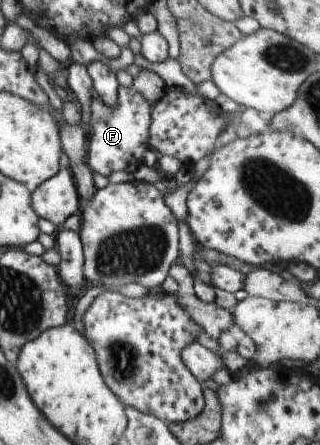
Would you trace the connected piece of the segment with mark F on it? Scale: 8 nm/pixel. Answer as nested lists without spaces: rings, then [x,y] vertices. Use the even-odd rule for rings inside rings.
[[[131,84],[118,86],[116,103],[107,106],[99,95],[93,95],[89,89],[89,125],[91,138],[87,146],[87,164],[92,172],[109,176],[113,171],[135,170],[142,164],[142,154],[149,148],[147,142],[148,128],[151,124],[151,103]]]

